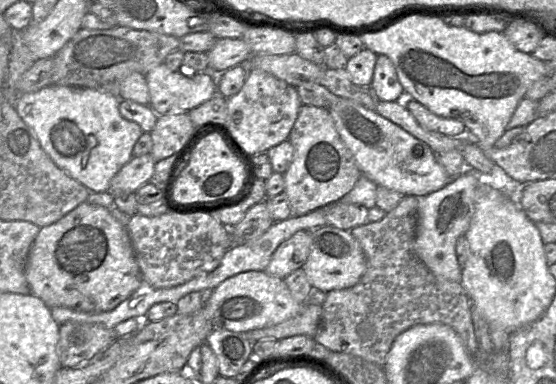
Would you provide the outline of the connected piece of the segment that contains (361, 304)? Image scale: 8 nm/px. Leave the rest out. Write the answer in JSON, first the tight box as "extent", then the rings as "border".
{"extent":[306,195,478,366],"border":[[[404,195],[398,205],[381,220],[351,230],[363,250],[366,261],[365,271],[356,285],[328,293],[315,287],[311,288],[306,303],[322,306],[318,330],[313,339],[331,352],[354,355],[384,366],[393,341],[399,334],[418,324],[442,323],[454,329],[474,360],[477,357],[478,343],[471,316],[472,303],[461,283],[434,275],[414,252],[418,204],[418,196]]]}

